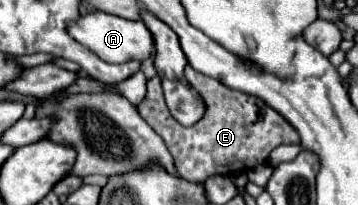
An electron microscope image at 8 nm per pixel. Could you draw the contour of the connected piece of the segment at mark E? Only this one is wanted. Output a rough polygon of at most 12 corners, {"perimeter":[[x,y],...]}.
{"perimeter":[[185,67],[207,105],[183,127],[161,79],[137,111],[183,179],[267,163],[297,131],[261,99]]}

